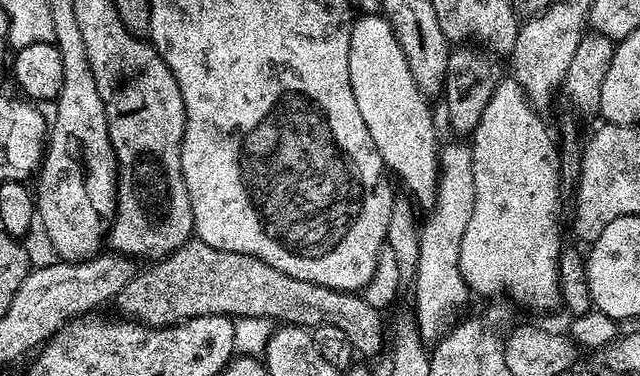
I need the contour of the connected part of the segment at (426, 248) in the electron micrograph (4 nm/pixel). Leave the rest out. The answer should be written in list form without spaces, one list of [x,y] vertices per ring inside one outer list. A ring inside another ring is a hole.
[[[455,140],[442,147],[439,153],[439,183],[435,202],[426,211],[427,219],[422,219],[419,228],[419,259],[413,279],[415,286],[415,312],[413,318],[419,323],[419,333],[424,339],[435,340],[444,333],[443,321],[450,310],[463,306],[469,297],[467,282],[461,276],[461,236],[475,203],[473,184],[473,156],[466,141]]]

